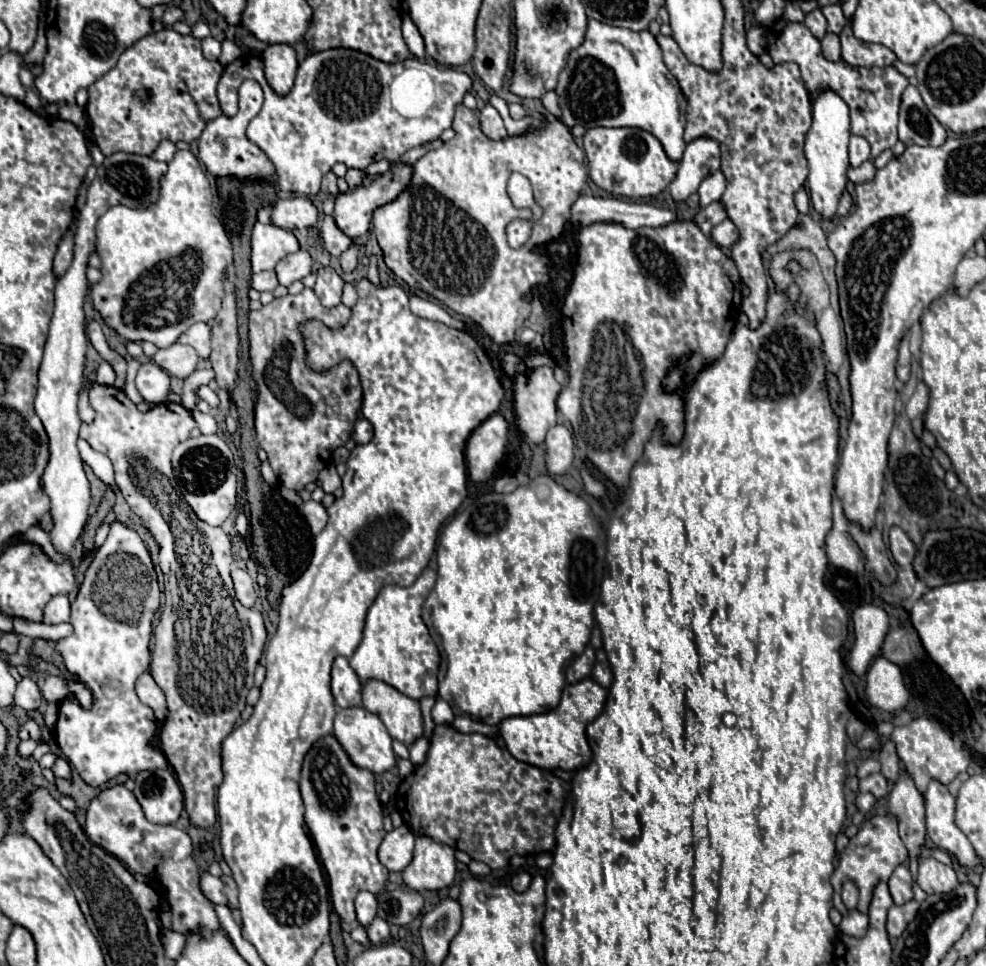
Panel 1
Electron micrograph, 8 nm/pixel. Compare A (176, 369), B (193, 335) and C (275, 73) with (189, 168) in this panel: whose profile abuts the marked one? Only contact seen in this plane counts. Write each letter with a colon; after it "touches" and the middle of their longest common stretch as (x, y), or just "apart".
A: touches (168, 345)
B: touches (191, 325)
C: apart

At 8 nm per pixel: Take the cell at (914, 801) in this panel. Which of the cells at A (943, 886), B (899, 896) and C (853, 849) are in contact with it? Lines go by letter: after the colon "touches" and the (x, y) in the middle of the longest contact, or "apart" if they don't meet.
A: touches (916, 876)
B: touches (912, 880)
C: touches (899, 835)

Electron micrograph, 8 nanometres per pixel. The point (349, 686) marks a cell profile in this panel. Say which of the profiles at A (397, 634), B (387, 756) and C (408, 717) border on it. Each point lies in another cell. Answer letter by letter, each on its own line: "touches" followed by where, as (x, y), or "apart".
A: touches (354, 671)
B: touches (349, 706)
C: touches (360, 693)

